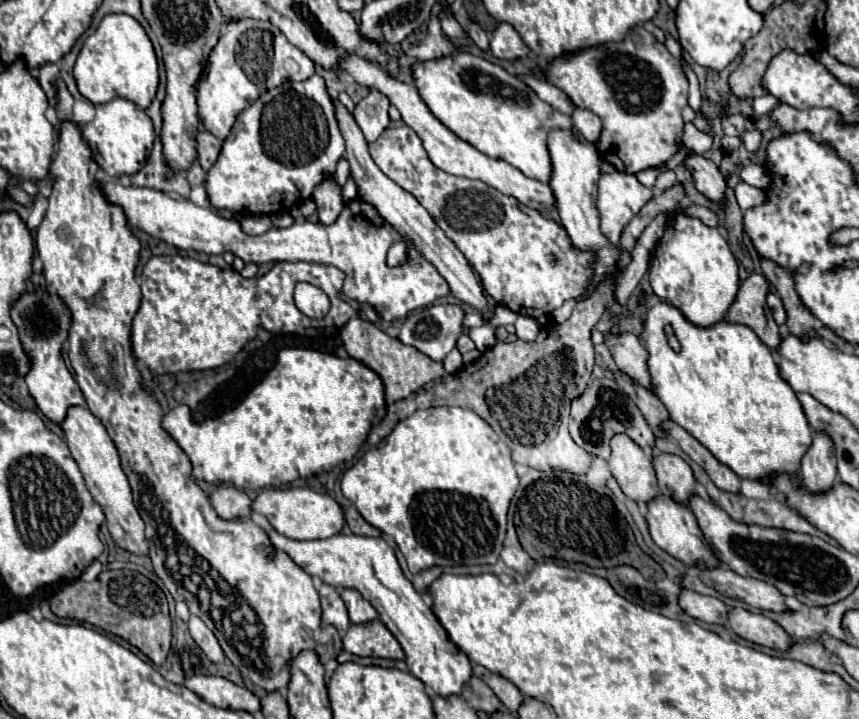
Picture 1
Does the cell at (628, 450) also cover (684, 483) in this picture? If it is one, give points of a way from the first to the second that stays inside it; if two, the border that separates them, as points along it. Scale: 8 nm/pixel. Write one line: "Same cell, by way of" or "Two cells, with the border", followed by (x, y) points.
Two cells, with the border (652, 453), (653, 467), (657, 476), (658, 484), (661, 486)

